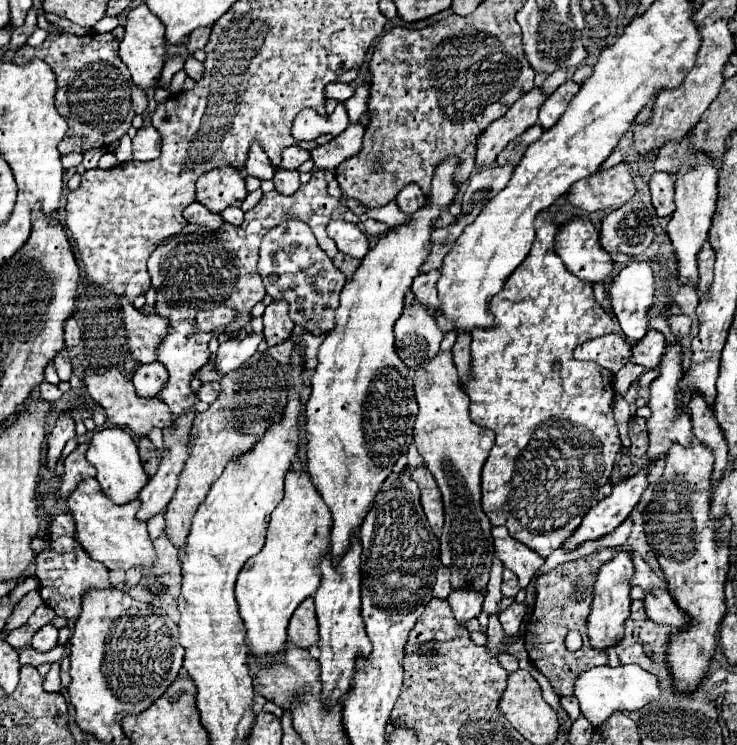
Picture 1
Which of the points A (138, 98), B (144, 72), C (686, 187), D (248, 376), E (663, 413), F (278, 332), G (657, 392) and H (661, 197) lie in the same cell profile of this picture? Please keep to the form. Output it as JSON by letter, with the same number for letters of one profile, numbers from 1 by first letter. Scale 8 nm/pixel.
{"A":1,"B":2,"C":3,"D":4,"E":5,"F":6,"G":5,"H":7}

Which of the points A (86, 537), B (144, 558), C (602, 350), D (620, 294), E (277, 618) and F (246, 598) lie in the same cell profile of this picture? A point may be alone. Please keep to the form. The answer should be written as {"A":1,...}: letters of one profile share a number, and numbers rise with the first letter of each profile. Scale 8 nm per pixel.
{"A":1,"B":1,"C":2,"D":3,"E":4,"F":4}

